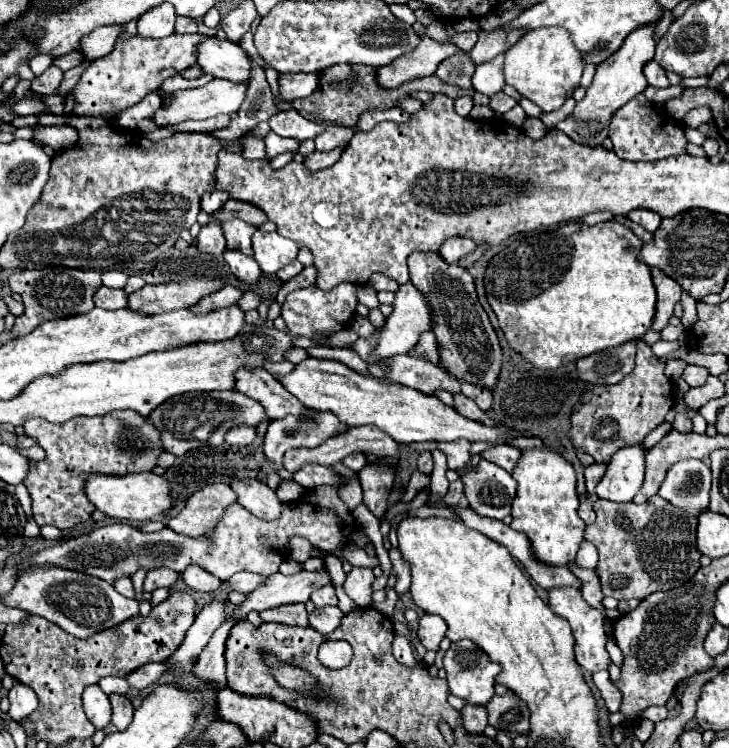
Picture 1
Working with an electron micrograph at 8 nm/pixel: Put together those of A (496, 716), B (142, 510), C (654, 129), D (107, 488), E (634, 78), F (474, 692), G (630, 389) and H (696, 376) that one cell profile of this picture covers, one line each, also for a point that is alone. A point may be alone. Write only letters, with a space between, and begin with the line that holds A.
A
B D
C
E
F
G
H

